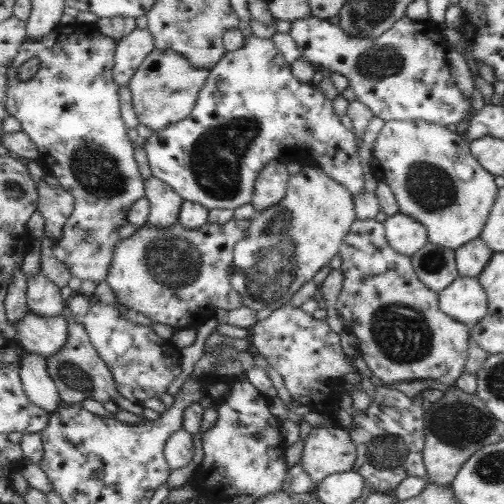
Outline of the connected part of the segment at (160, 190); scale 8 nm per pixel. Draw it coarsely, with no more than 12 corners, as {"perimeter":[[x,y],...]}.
{"perimeter":[[152,176],[149,224],[180,223],[185,198],[171,184]]}

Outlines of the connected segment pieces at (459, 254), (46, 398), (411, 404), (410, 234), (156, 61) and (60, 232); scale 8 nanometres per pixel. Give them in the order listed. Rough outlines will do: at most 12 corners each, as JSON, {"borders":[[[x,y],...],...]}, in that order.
{"borders":[[[480,237],[455,250],[457,272],[477,278],[493,250]],[[28,353],[23,384],[32,402],[54,413],[65,401],[47,360]],[[375,388],[345,416],[353,472],[372,491],[430,484],[423,398]],[[400,212],[383,222],[386,240],[411,257],[429,242],[426,227]],[[156,49],[129,83],[159,132],[192,114],[210,74]],[[39,183],[45,234],[60,242],[76,195]]]}

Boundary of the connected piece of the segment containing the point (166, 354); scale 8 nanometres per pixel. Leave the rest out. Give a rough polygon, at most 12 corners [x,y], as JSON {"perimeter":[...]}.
{"perimeter":[[98,302],[82,322],[133,402],[182,376],[180,350]]}

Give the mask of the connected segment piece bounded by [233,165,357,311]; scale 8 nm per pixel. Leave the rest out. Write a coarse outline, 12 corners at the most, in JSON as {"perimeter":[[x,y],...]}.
{"perimeter":[[315,165],[235,247],[250,310],[286,304],[339,252],[353,196]]}

